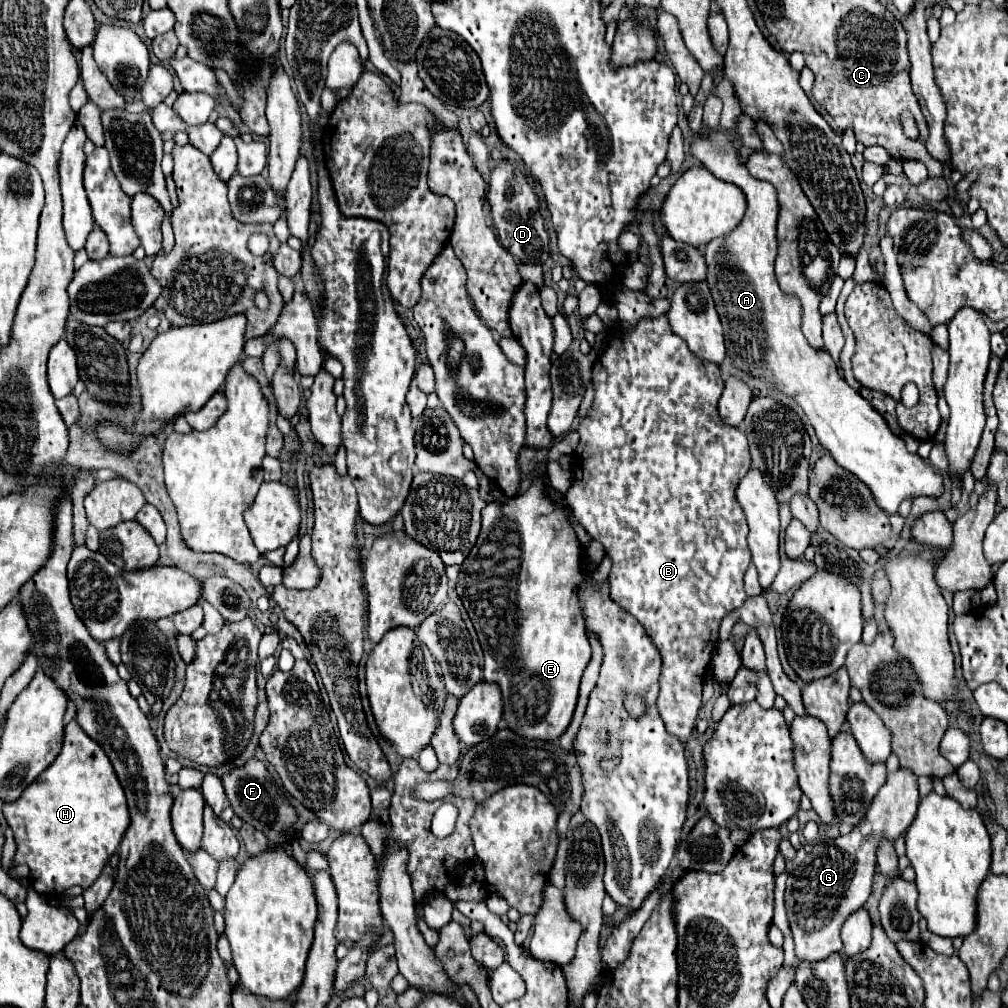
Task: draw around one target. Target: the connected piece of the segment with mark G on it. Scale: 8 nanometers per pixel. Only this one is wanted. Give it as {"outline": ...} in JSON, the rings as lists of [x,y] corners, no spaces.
{"outline":[[[898,769],[888,775],[888,781],[876,793],[866,817],[852,833],[820,841],[812,847],[806,859],[788,875],[786,881],[786,913],[794,937],[796,957],[806,963],[822,961],[842,949],[840,927],[850,913],[860,909],[872,889],[876,867],[876,847],[880,839],[898,839],[914,821],[918,809],[918,779],[912,769]]]}

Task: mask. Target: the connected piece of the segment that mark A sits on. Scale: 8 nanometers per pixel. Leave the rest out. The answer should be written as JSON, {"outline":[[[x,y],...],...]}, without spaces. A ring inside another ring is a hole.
{"outline":[[[706,129],[706,131],[700,131],[698,135],[694,135],[690,141],[690,155],[694,159],[698,159],[718,179],[742,189],[742,193],[746,195],[746,203],[748,203],[746,213],[742,217],[742,223],[736,225],[734,231],[730,231],[728,235],[712,239],[706,245],[706,255],[704,255],[706,263],[708,263],[708,279],[706,281],[708,281],[716,311],[718,311],[722,327],[724,327],[728,357],[732,359],[732,363],[738,369],[752,373],[756,379],[762,379],[766,383],[770,383],[772,387],[776,387],[776,393],[782,399],[792,397],[804,409],[808,421],[812,423],[812,427],[816,431],[820,445],[834,457],[834,461],[842,469],[854,473],[862,483],[866,483],[874,501],[878,501],[880,509],[884,509],[886,513],[896,513],[898,505],[904,499],[914,499],[920,495],[938,499],[944,491],[944,479],[942,479],[940,471],[936,471],[918,453],[910,453],[906,449],[902,437],[894,435],[888,429],[884,417],[880,417],[880,413],[842,379],[842,375],[838,373],[834,359],[830,357],[828,351],[816,353],[808,345],[808,341],[802,333],[800,301],[798,301],[798,297],[784,293],[776,281],[776,275],[774,275],[774,259],[776,259],[776,247],[778,247],[778,241],[776,241],[776,223],[778,223],[776,189],[768,181],[754,179],[748,173],[746,161],[740,159],[742,147],[744,145],[742,145],[742,141],[738,141],[736,129],[728,129],[728,131]]]}

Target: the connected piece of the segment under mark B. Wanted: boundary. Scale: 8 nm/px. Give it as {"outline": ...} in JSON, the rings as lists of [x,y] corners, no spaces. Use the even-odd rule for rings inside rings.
{"outline":[[[662,315],[658,319],[644,319],[640,321],[634,329],[626,333],[626,337],[620,335],[610,335],[608,337],[608,347],[606,351],[598,357],[594,363],[594,401],[592,407],[588,409],[586,417],[582,423],[576,427],[580,441],[578,447],[572,453],[572,487],[566,491],[566,501],[572,507],[574,519],[586,529],[586,533],[600,541],[604,545],[606,555],[612,559],[612,569],[608,575],[610,583],[610,599],[616,601],[622,609],[626,609],[632,617],[636,617],[646,633],[652,637],[654,645],[660,651],[662,657],[662,669],[660,669],[660,695],[658,695],[658,711],[660,717],[664,719],[666,729],[682,739],[684,743],[690,739],[694,725],[696,725],[696,715],[700,709],[700,697],[702,697],[702,681],[708,671],[712,651],[716,649],[718,643],[718,629],[720,621],[726,613],[736,609],[738,605],[744,603],[746,591],[744,591],[744,571],[750,565],[750,549],[746,543],[748,537],[748,525],[742,513],[742,507],[736,501],[736,487],[738,481],[748,473],[750,469],[750,451],[748,451],[748,439],[746,435],[736,429],[726,425],[718,417],[718,399],[722,395],[724,381],[720,377],[720,369],[714,363],[702,361],[694,357],[688,349],[688,345],[672,333],[668,319]]]}

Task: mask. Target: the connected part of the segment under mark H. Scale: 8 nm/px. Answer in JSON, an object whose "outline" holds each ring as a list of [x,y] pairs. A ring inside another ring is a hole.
{"outline":[[[70,721],[64,733],[64,745],[56,761],[46,767],[38,779],[34,779],[24,793],[14,801],[2,807],[2,813],[8,825],[14,831],[14,839],[18,845],[16,863],[26,863],[30,867],[30,885],[42,897],[62,897],[68,887],[80,885],[82,889],[92,887],[92,883],[100,877],[100,871],[108,863],[108,859],[116,853],[128,825],[130,813],[124,789],[114,773],[110,759],[104,749],[96,745],[92,737],[76,723]]]}

